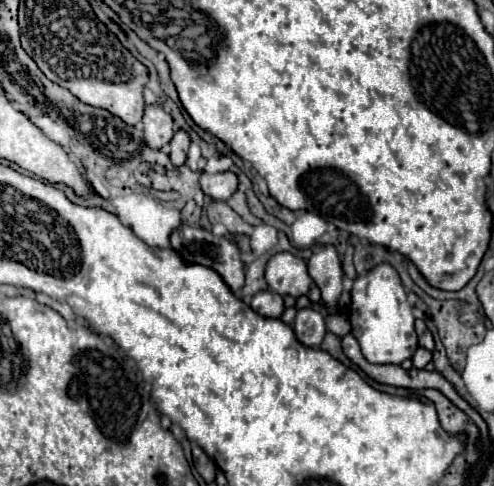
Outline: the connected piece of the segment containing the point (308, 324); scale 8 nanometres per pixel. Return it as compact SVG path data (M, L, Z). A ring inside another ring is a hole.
M307 307L307 309L297 311L293 331L295 331L297 341L301 341L303 345L319 347L323 337L325 337L325 333L327 333L327 327L325 327L323 315L319 311Z

